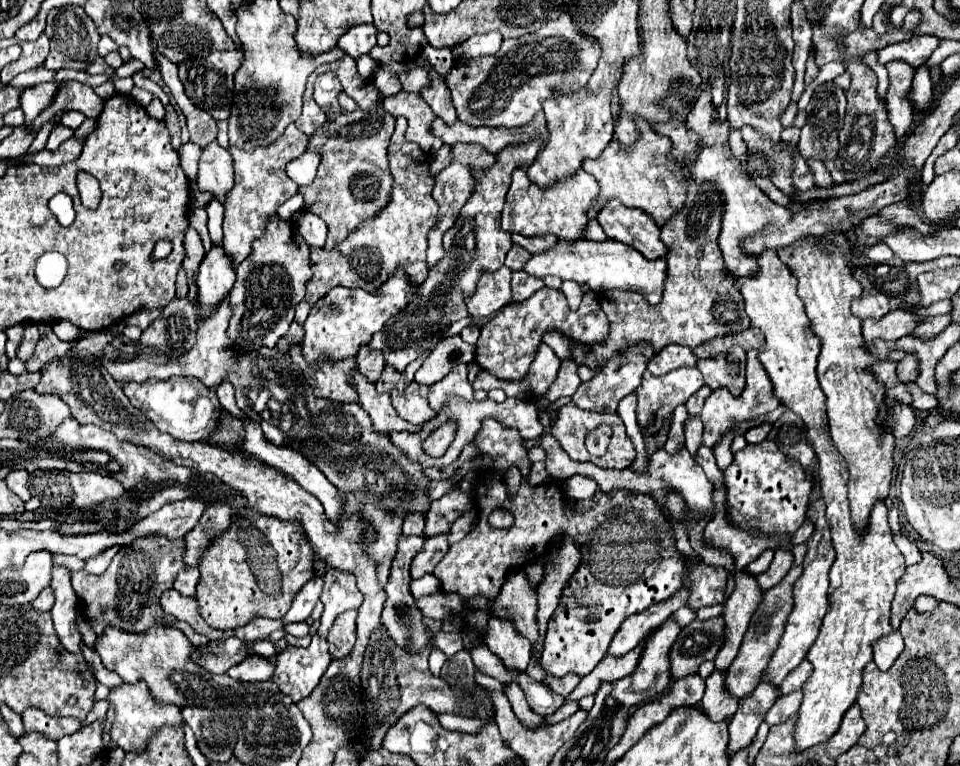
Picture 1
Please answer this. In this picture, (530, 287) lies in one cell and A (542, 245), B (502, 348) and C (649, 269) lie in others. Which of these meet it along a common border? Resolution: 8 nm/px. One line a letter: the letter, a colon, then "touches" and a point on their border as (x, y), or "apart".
A: apart
B: touches (529, 296)
C: touches (533, 275)

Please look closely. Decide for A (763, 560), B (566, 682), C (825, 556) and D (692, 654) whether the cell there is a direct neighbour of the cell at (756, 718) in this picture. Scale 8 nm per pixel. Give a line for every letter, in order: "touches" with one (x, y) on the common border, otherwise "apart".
A: apart
B: apart
C: touches (771, 682)
D: apart

